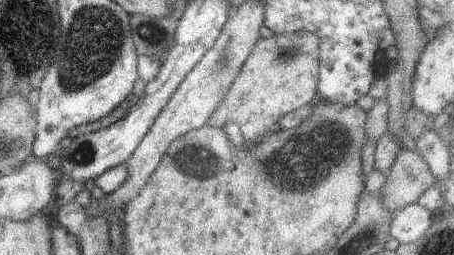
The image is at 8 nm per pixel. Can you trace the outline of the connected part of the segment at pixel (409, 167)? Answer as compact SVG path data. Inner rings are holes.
M409 144L398 151L395 163L386 176L381 188L382 201L393 213L409 204L417 204L419 197L437 182L427 162Z

